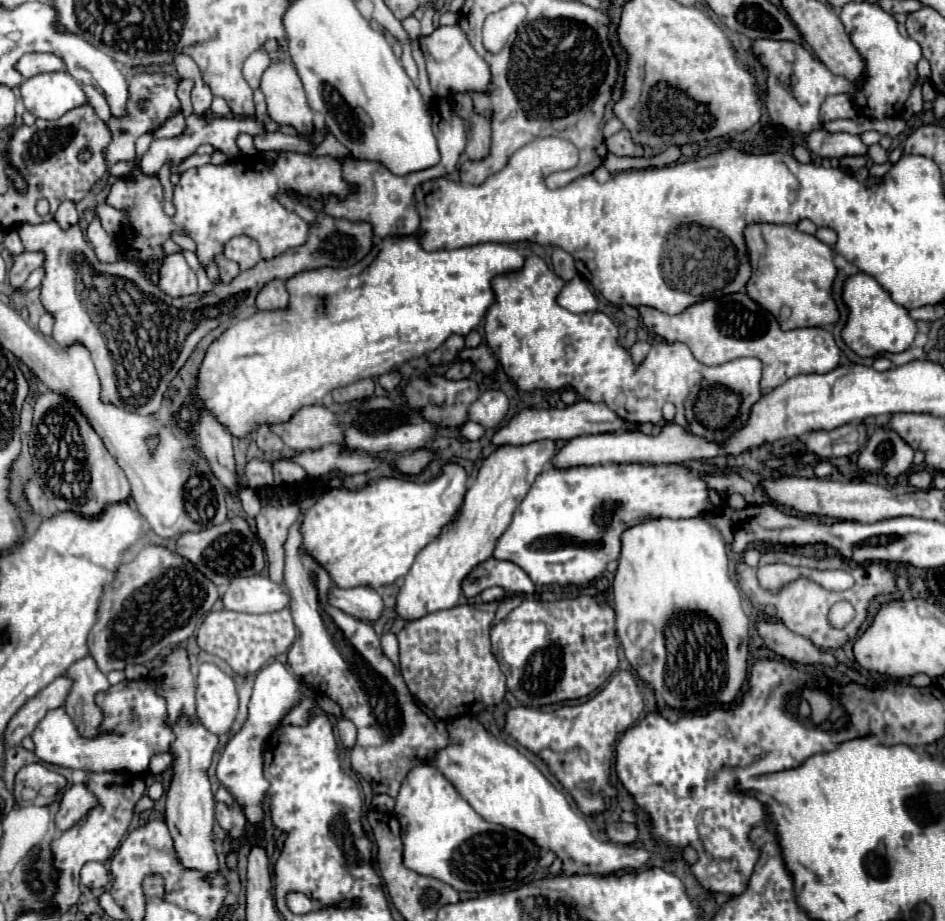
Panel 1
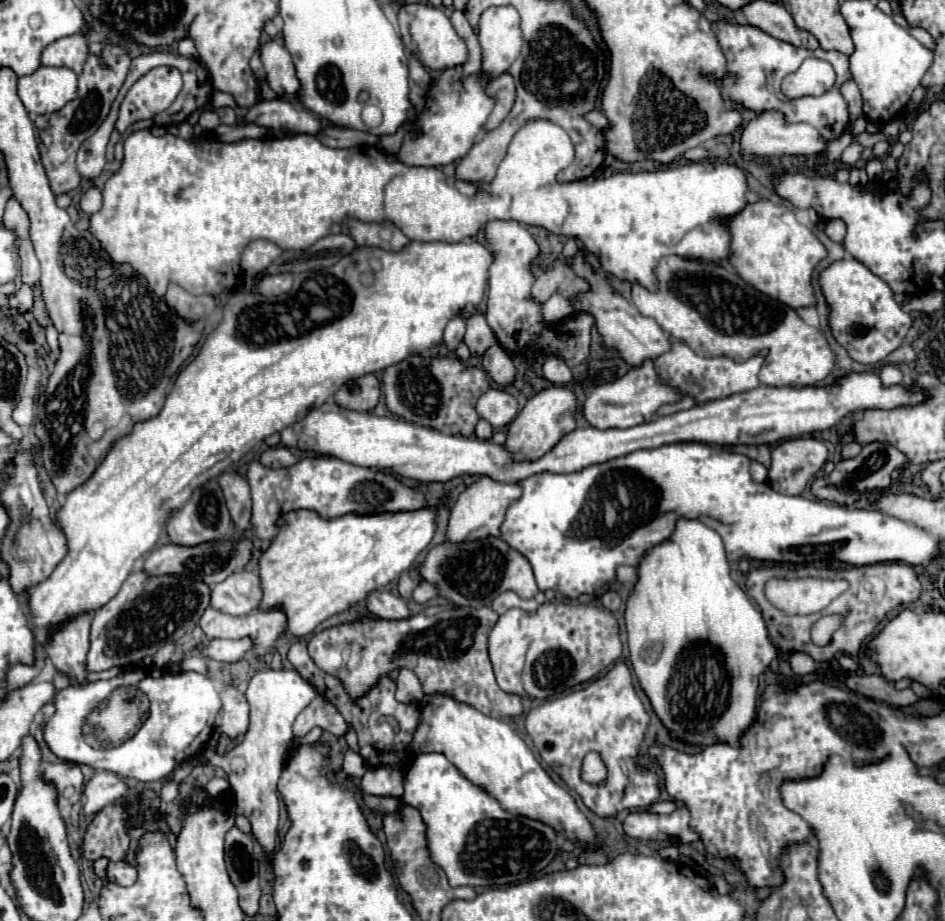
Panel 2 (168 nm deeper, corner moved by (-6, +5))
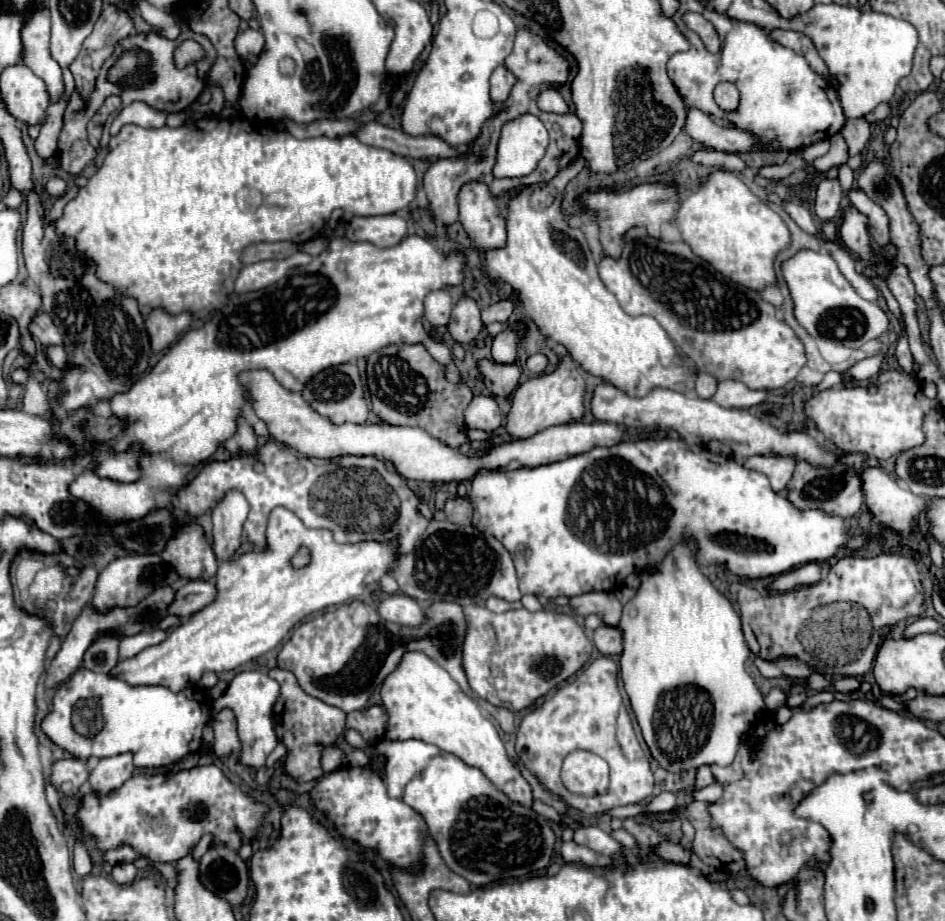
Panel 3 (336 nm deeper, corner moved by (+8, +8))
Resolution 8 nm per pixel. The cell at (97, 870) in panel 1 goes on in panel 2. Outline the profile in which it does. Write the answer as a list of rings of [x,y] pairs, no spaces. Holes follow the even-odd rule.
[[[110,861],[106,867],[106,877],[116,885],[132,885],[136,881],[136,869],[124,861]]]

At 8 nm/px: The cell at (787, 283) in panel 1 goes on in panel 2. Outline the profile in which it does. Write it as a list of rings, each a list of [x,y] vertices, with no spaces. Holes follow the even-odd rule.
[[[770,199],[750,203],[730,221],[730,237],[732,257],[728,263],[748,285],[754,285],[760,293],[766,293],[792,309],[816,305],[812,269],[826,259],[826,247],[806,225],[796,221],[788,207]]]

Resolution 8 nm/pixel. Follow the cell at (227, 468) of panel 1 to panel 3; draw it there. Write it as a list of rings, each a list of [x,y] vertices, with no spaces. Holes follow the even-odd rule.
[[[228,492],[224,500],[212,510],[212,550],[218,562],[234,558],[240,548],[240,534],[244,518],[248,516],[248,502],[240,492]]]

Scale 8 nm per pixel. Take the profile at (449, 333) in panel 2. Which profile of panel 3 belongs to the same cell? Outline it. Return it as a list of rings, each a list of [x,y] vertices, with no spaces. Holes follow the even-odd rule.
[[[446,288],[440,290],[432,290],[426,298],[424,298],[424,316],[426,320],[438,328],[438,326],[446,326],[450,312],[452,312],[452,296]]]

